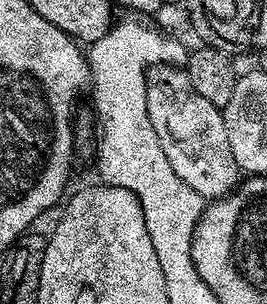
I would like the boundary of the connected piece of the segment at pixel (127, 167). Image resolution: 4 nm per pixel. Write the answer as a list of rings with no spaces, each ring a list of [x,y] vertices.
[[[139,17],[127,18],[131,19],[112,22],[109,33],[89,47],[89,91],[95,94],[95,115],[99,118],[97,135],[103,138],[99,143],[99,175],[106,186],[129,189],[129,193],[137,197],[141,213],[145,214],[145,207],[151,207],[151,223],[159,223],[159,215],[175,215],[175,199],[183,199],[183,191],[175,191],[177,173],[173,173],[173,165],[169,165],[169,157],[165,157],[165,149],[161,149],[161,141],[157,141],[157,133],[153,133],[153,125],[149,121],[147,70],[160,65],[186,64],[189,51],[173,36],[150,27],[147,24],[150,22]]]

